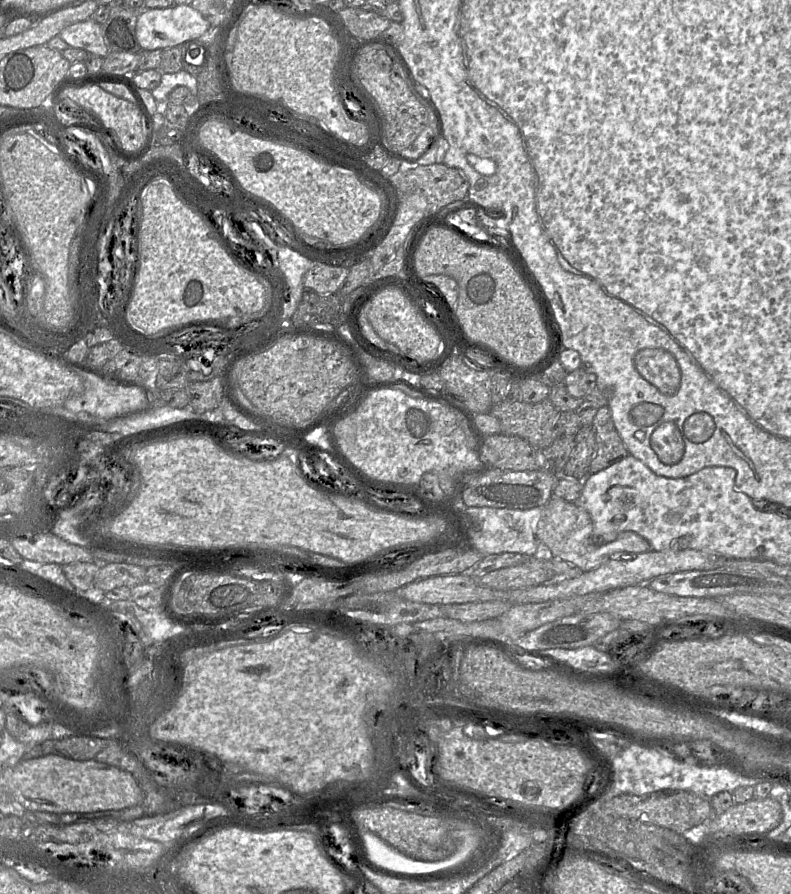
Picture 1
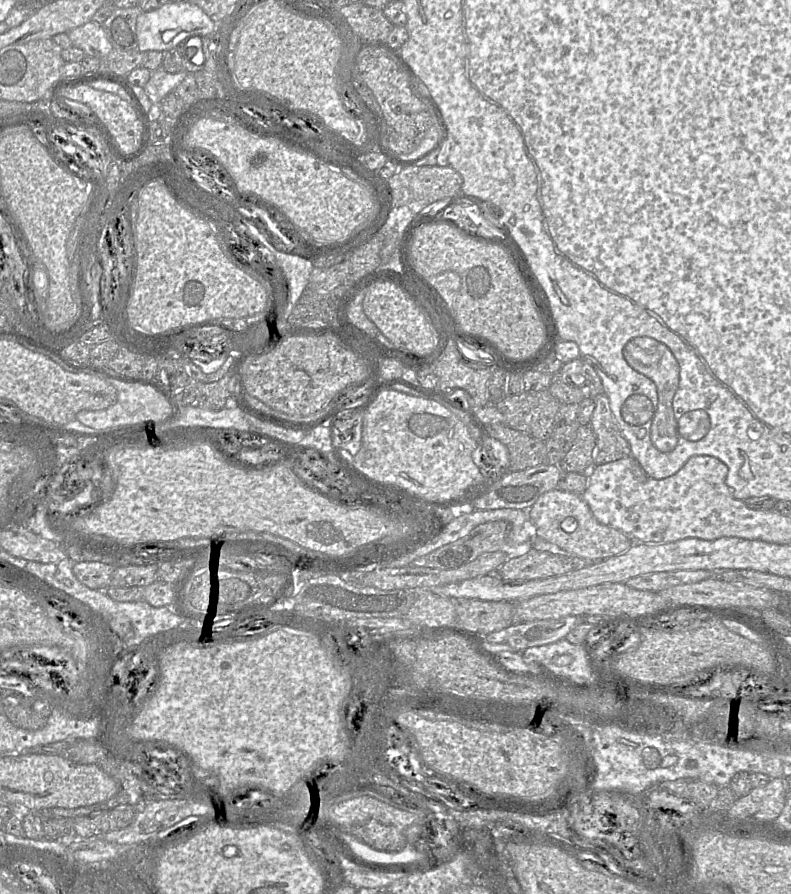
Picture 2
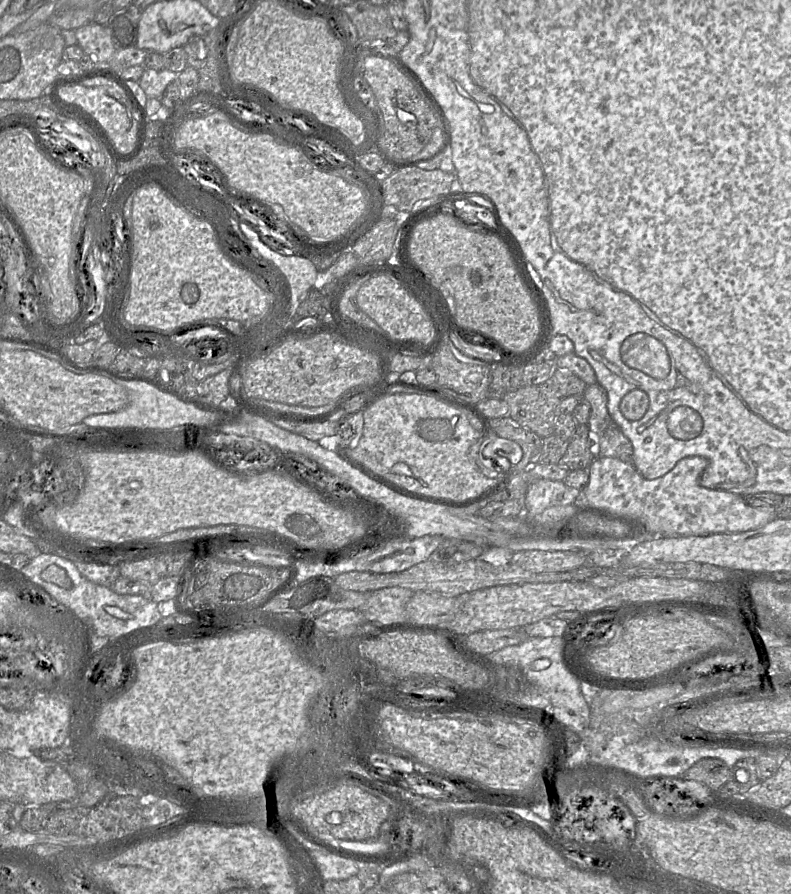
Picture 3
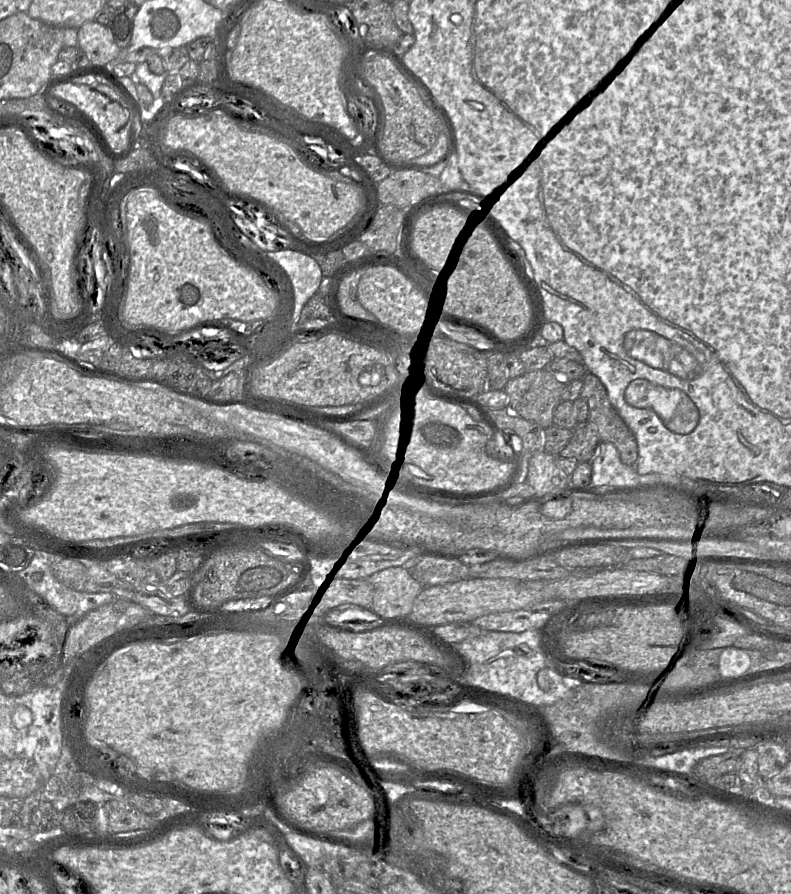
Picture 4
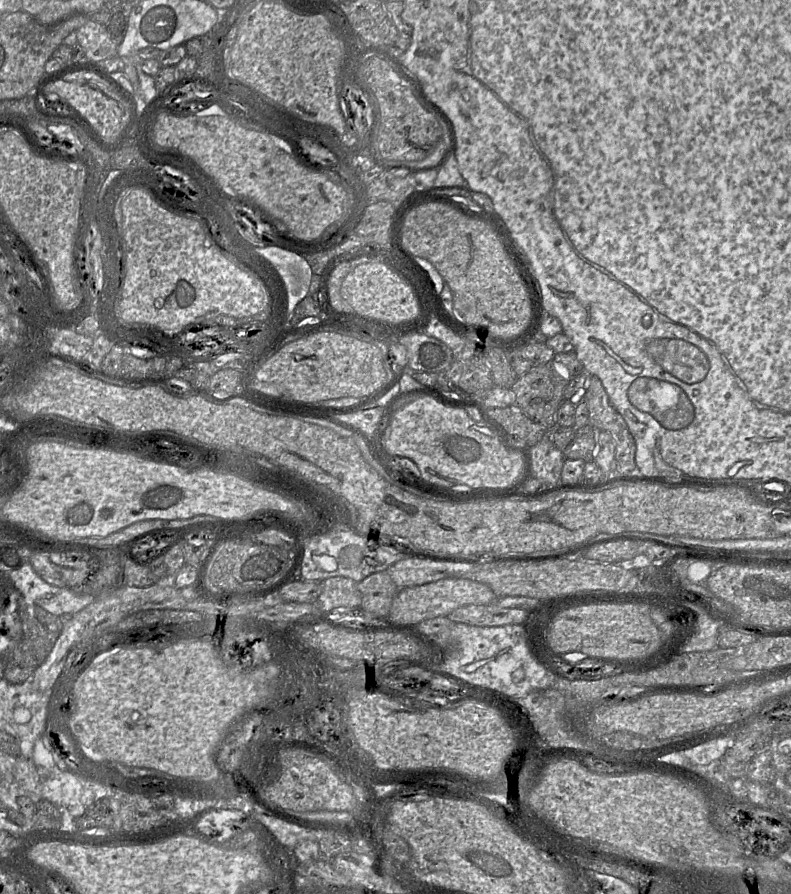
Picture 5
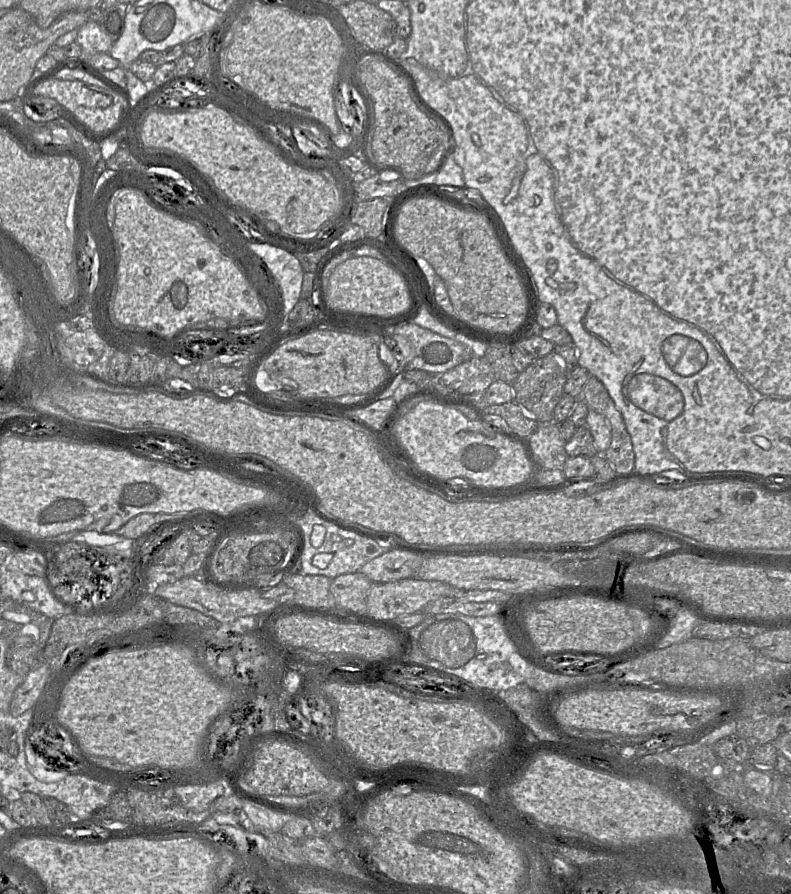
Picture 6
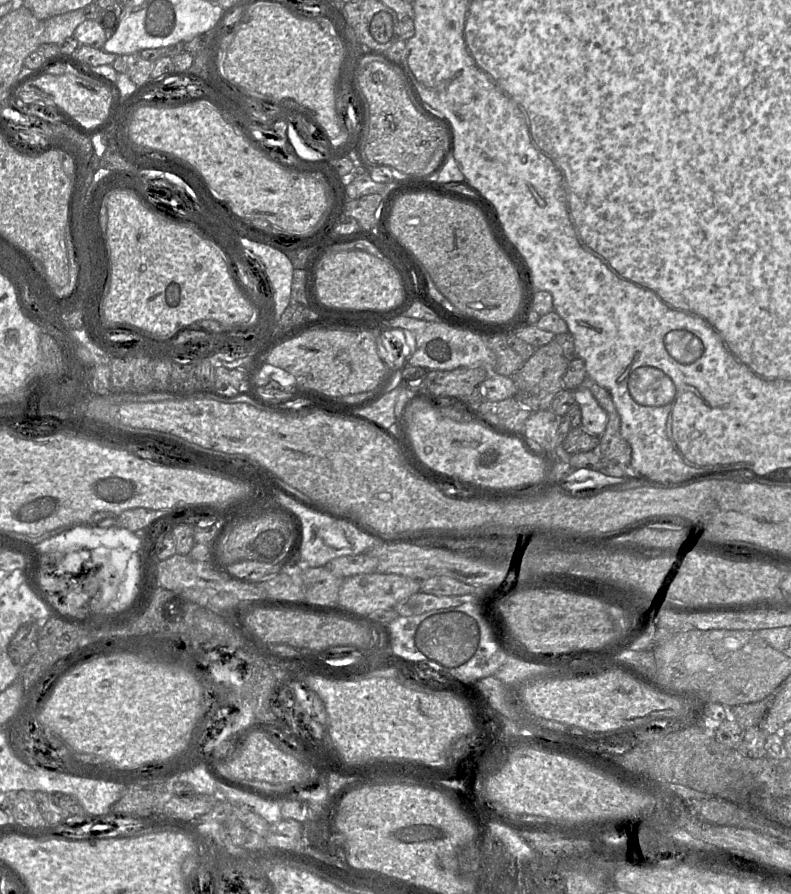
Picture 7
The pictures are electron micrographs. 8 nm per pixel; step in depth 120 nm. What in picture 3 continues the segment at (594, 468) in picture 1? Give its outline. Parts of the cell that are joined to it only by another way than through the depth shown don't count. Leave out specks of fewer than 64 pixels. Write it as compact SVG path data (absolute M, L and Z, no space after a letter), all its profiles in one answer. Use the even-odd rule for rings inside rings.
M599 383L588 385L584 391L583 400L590 405L588 427L596 443L596 455L633 463L632 443L608 412L606 390Z

